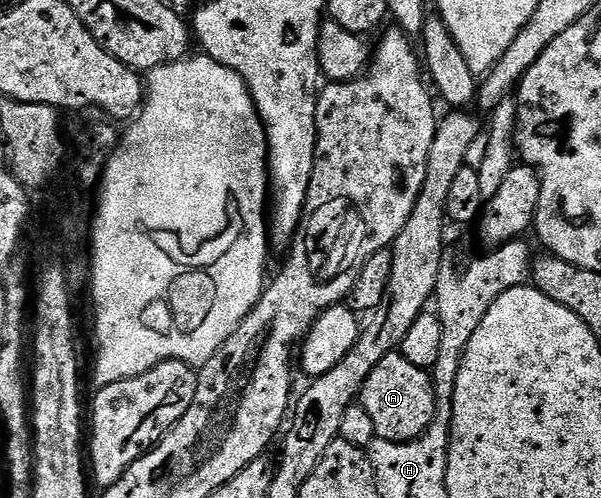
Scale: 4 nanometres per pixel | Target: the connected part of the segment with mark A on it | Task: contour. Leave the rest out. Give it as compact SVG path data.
M394 352L367 376L359 402L371 416L377 437L393 444L408 444L421 437L432 424L437 414L437 388L430 371L411 364L400 352Z

